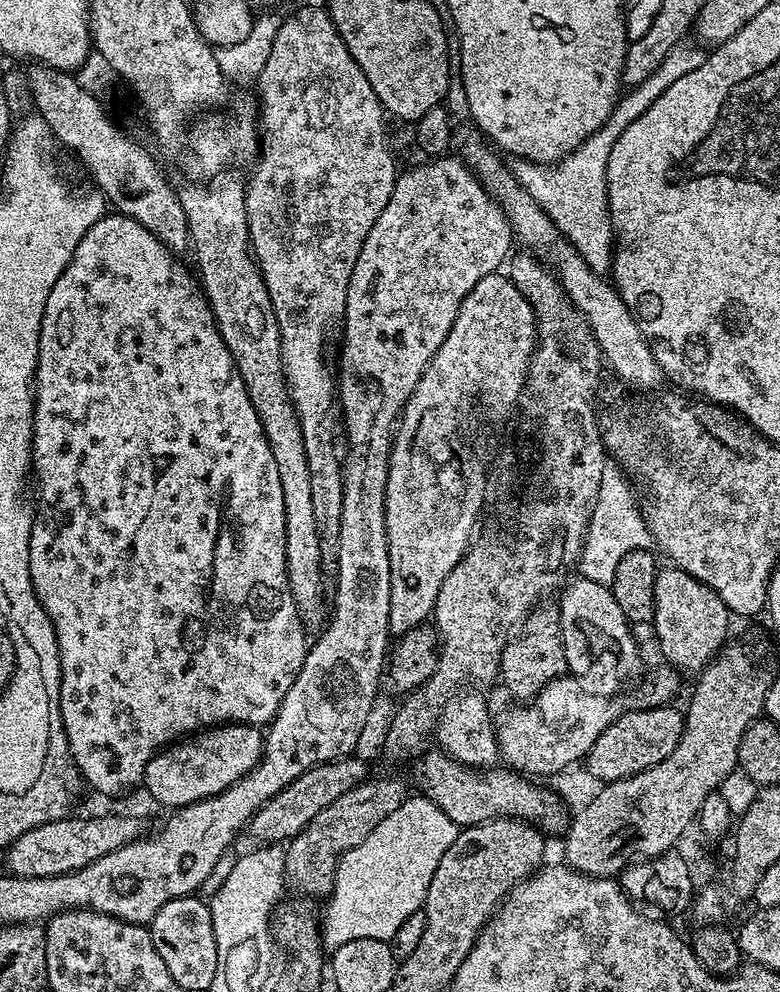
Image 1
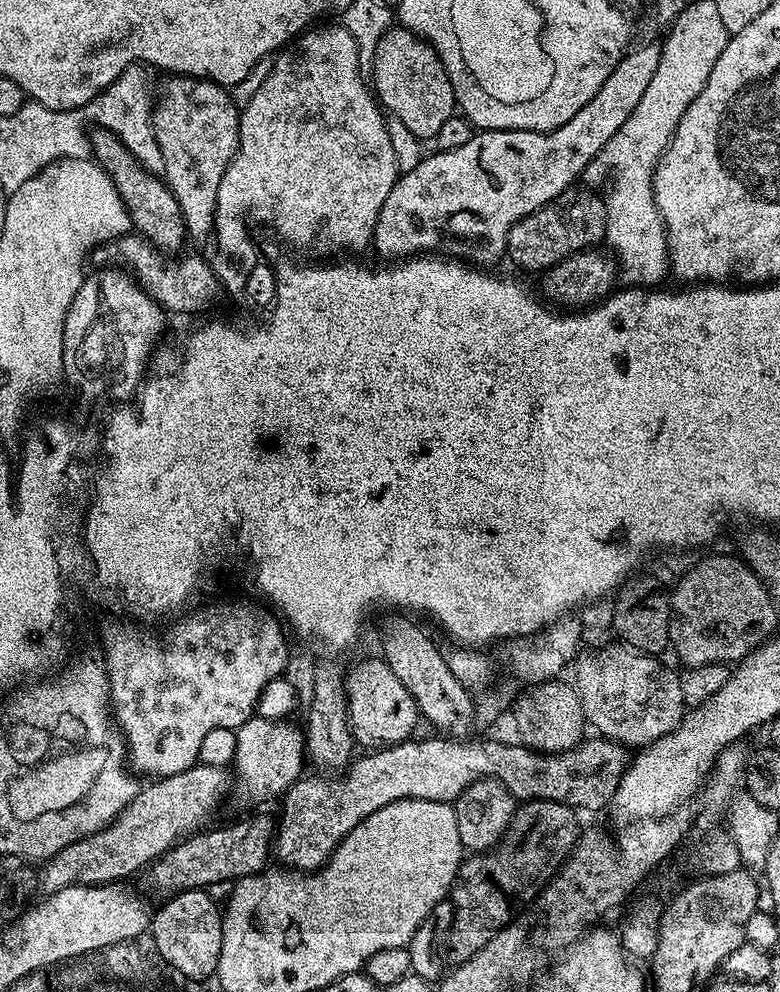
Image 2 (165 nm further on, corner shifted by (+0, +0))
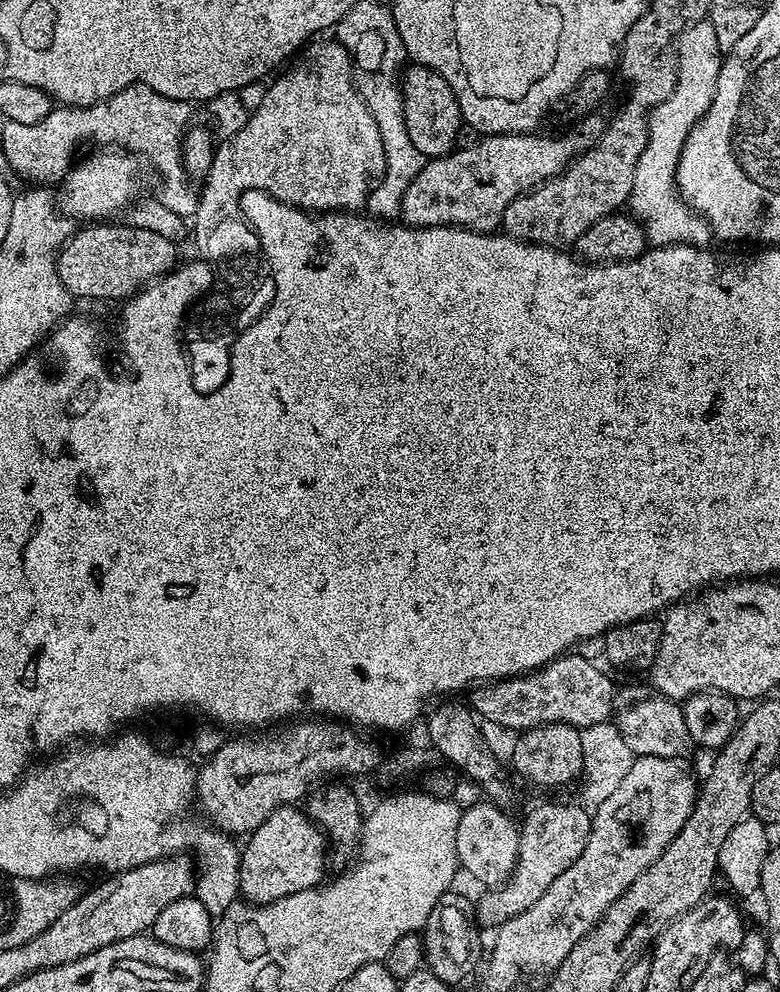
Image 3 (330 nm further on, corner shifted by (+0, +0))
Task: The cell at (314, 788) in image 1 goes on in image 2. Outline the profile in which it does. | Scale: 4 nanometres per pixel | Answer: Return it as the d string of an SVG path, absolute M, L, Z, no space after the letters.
M252 816L249 820L240 820L236 825L228 824L225 828L212 828L209 827L207 830L201 831L199 834L189 835L187 838L181 839L179 842L172 845L171 848L168 849L167 852L164 853L163 856L160 857L159 860L155 861L147 869L146 875L148 875L148 880L153 884L154 887L157 888L160 892L168 892L164 894L175 894L178 892L183 892L190 888L198 888L201 890L207 889L209 884L227 884L229 882L235 882L241 880L242 878L246 878L247 876L257 876L260 872L265 871L269 867L268 864L268 856L270 860L270 853L274 848L274 824L273 821L268 821L264 816Z

